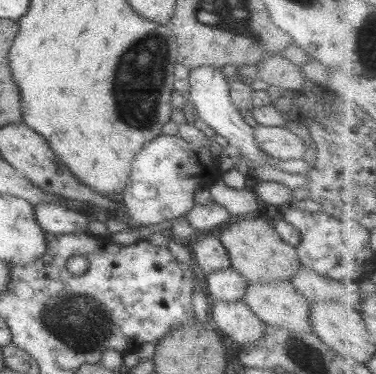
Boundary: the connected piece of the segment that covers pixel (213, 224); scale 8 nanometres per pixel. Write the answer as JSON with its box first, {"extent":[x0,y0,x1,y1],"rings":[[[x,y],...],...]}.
{"extent":[184,203,233,234],"rings":[[[195,203],[184,214],[184,218],[198,234],[209,233],[213,228],[221,228],[229,222],[229,217],[233,216],[217,203],[208,205]]]}

